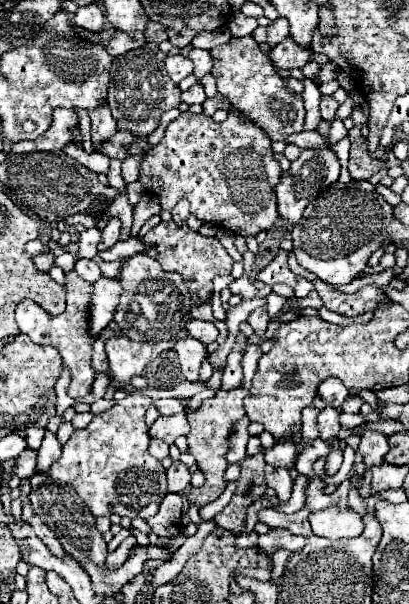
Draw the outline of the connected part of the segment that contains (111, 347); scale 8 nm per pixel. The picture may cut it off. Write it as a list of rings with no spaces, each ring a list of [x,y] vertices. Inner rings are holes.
[[[184,328],[179,332],[179,336],[173,337],[169,341],[158,342],[136,342],[130,340],[128,336],[120,334],[114,336],[106,342],[106,354],[110,362],[110,376],[124,388],[130,384],[134,376],[140,376],[146,364],[156,358],[162,350],[173,348],[178,337],[184,338],[189,336],[188,331]]]

